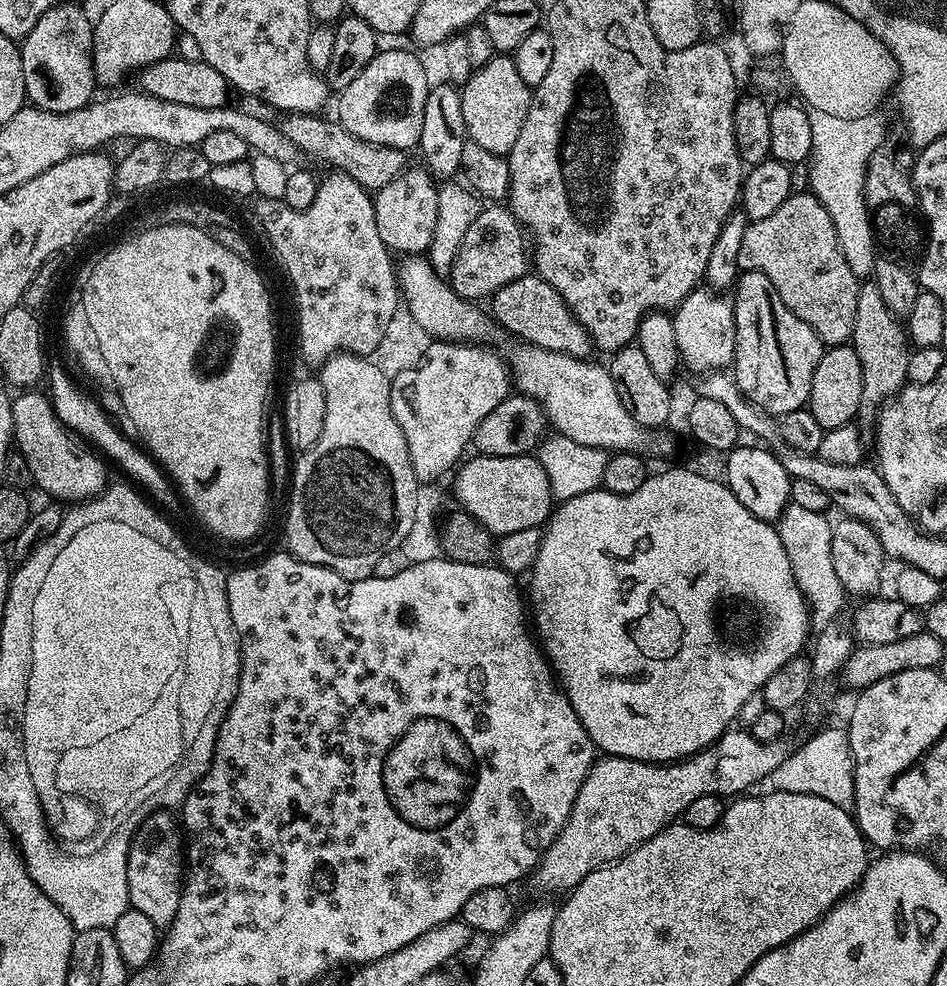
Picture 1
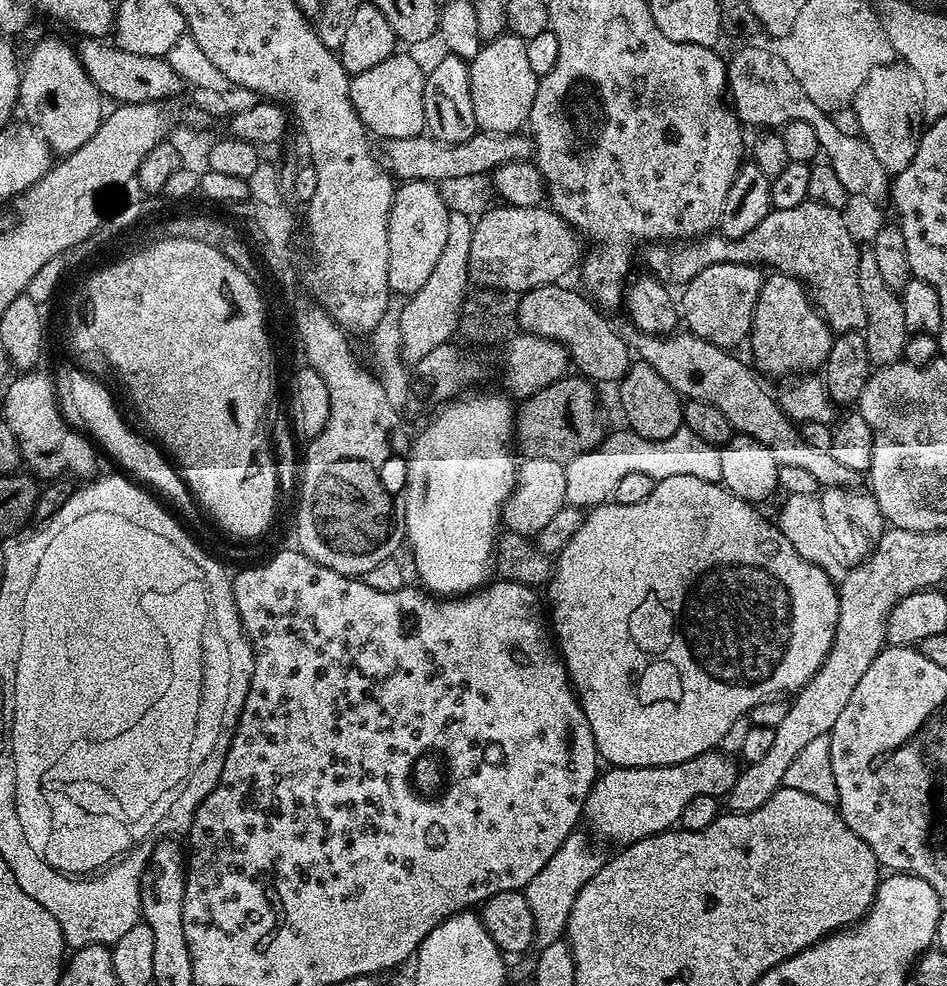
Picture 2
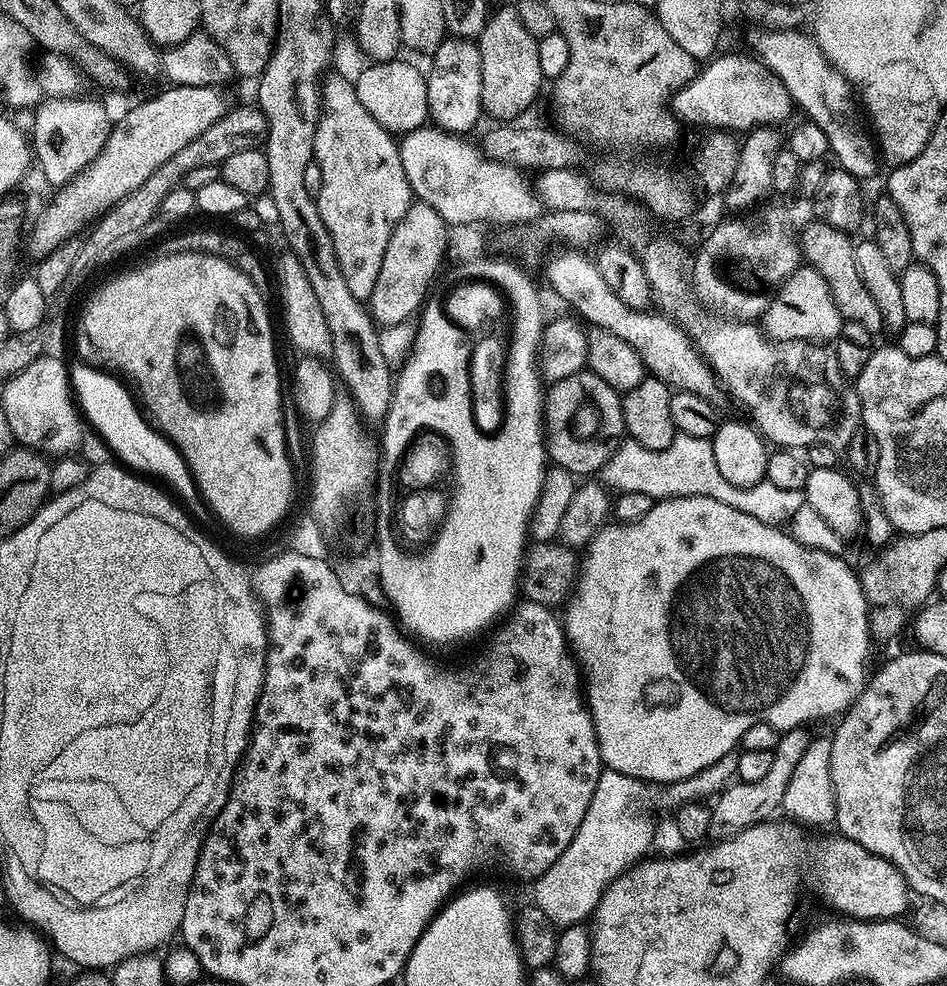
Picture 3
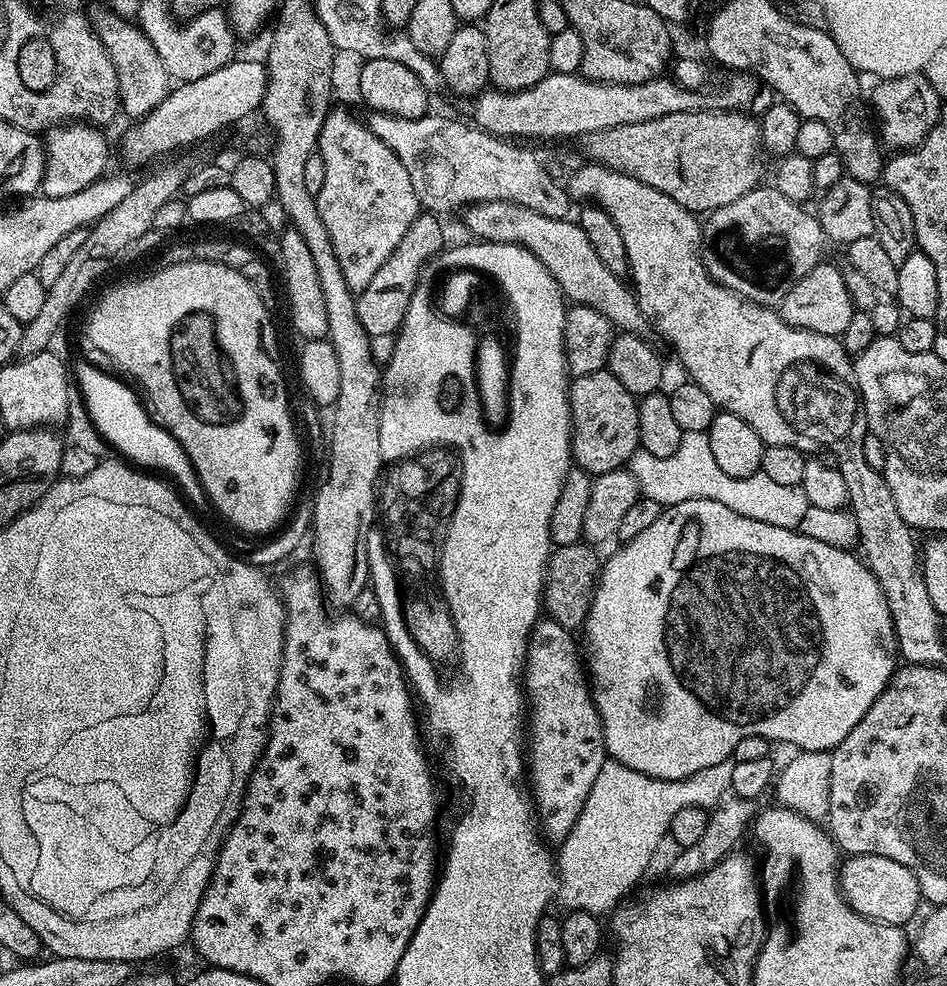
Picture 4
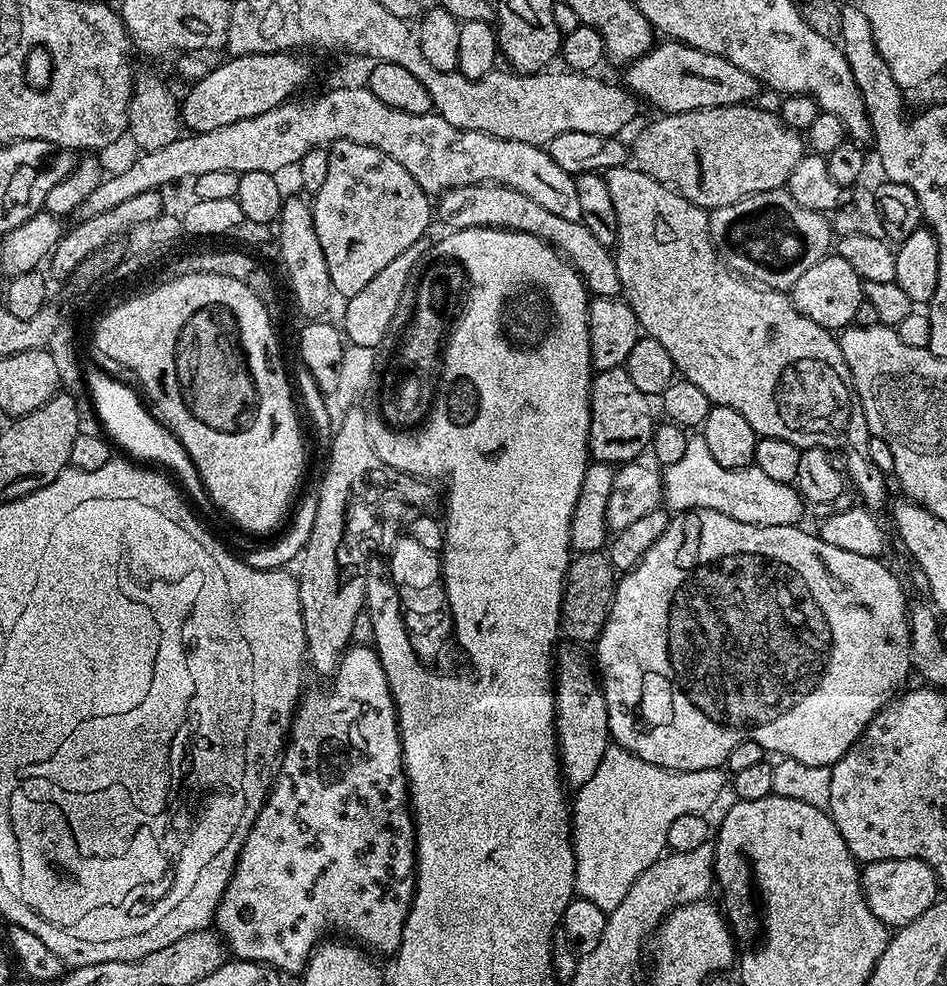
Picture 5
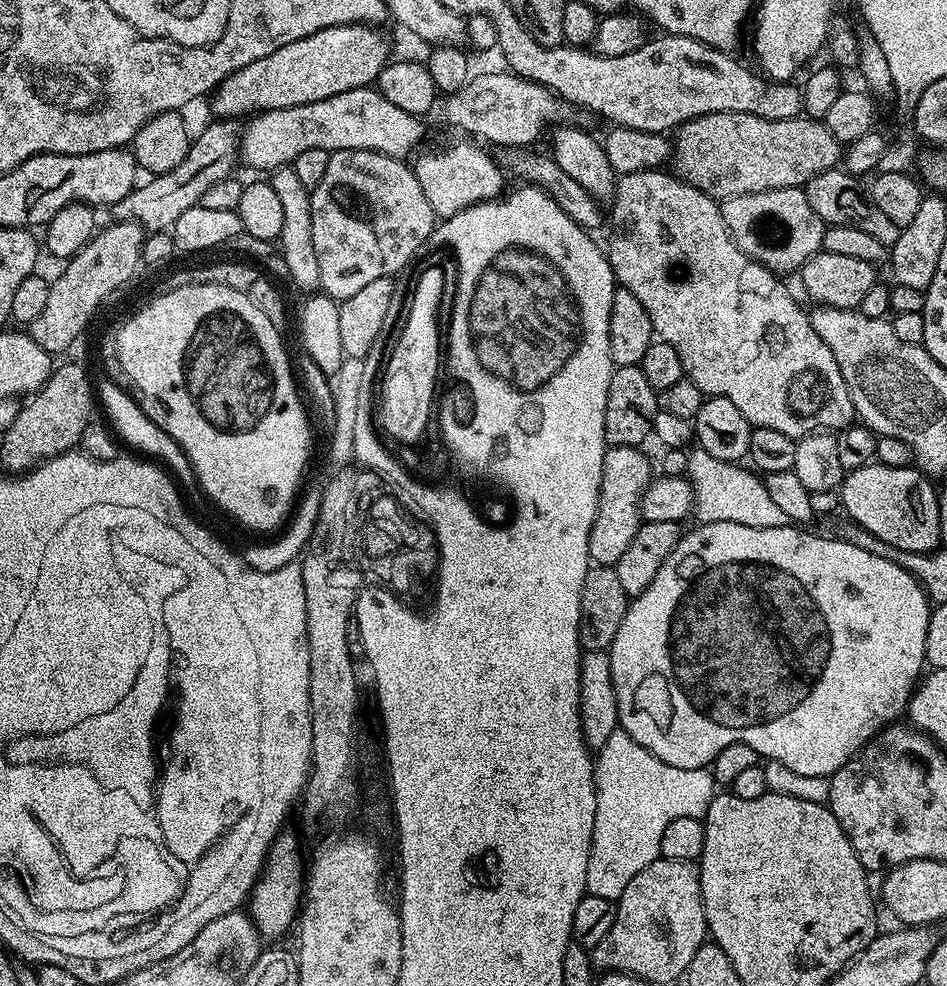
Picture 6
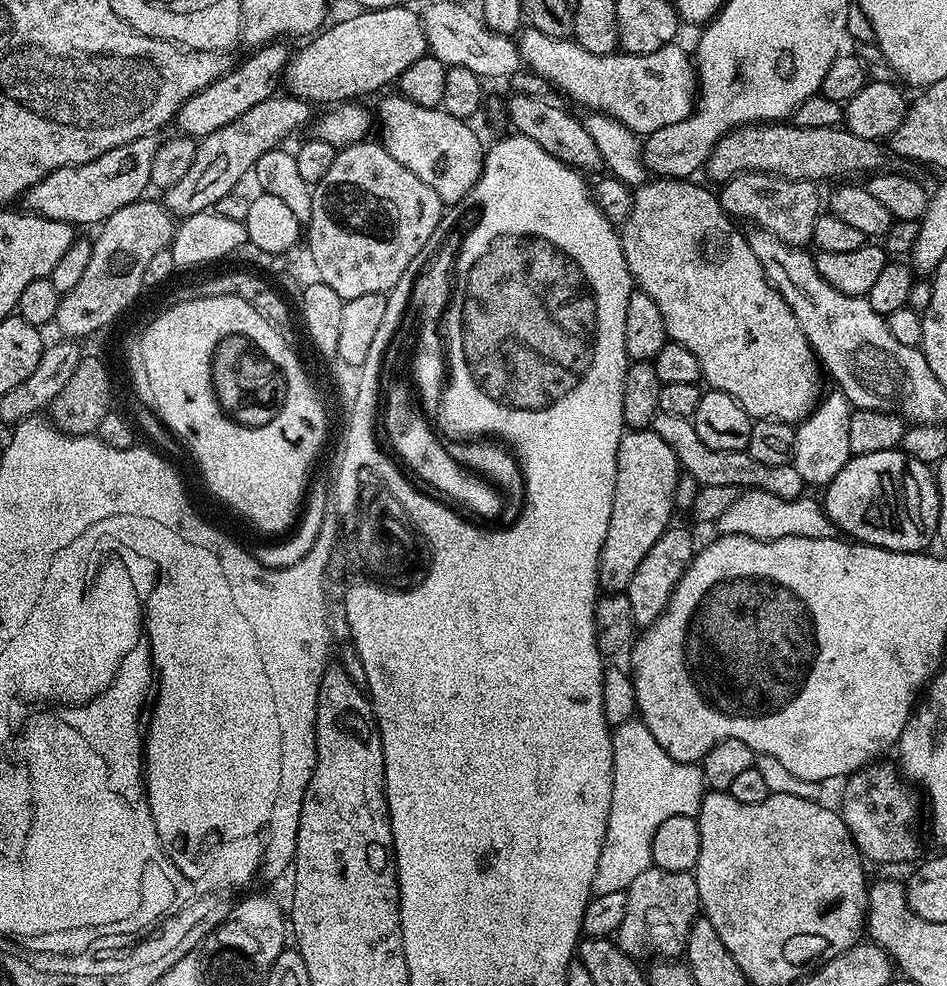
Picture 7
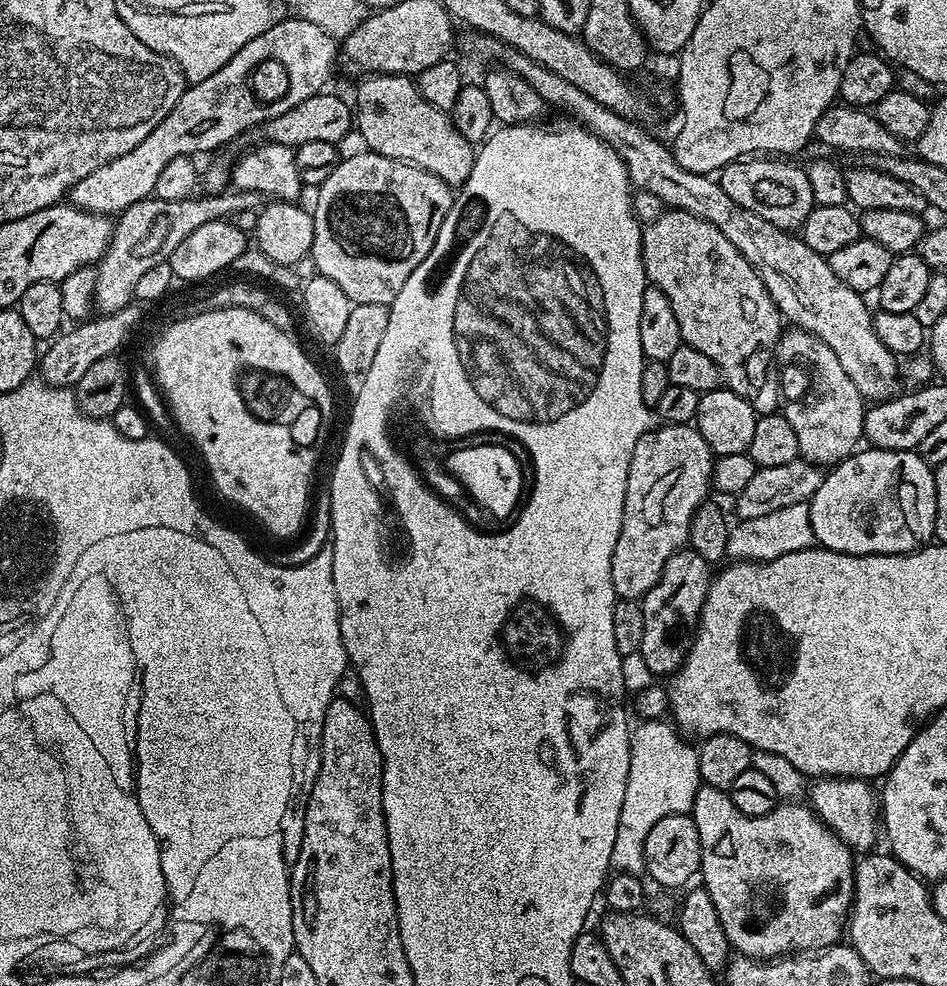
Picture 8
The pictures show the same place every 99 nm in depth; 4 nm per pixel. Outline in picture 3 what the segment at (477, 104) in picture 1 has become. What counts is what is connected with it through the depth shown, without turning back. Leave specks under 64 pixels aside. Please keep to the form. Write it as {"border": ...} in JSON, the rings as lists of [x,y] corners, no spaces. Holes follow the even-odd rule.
{"border":[[[515,7],[501,12],[493,11],[486,26],[480,32],[478,43],[482,54],[482,102],[480,107],[485,117],[493,116],[496,122],[512,122],[536,100],[540,84],[545,83],[542,65],[538,63],[536,39],[522,26]]]}

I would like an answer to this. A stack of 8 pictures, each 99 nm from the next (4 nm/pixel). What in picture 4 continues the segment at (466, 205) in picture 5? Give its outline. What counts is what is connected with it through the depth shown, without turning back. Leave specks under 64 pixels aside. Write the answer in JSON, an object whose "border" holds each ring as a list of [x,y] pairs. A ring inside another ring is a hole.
{"border":[[[491,200],[473,204],[463,209],[464,224],[473,232],[475,239],[489,244],[517,244],[519,248],[530,250],[546,266],[546,270],[556,279],[561,292],[572,304],[581,304],[598,310],[613,326],[613,329],[639,333],[642,317],[632,289],[621,277],[607,269],[606,262],[594,254],[594,246],[586,238],[579,223],[571,219],[543,217],[534,210],[523,208],[521,204],[511,204],[508,200]]]}

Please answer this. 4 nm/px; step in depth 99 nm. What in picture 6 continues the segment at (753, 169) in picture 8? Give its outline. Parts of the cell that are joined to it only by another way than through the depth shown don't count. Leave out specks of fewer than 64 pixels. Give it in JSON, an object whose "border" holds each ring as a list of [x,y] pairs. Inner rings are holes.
{"border":[[[779,188],[762,190],[754,194],[742,194],[729,200],[719,201],[720,213],[730,234],[750,260],[763,264],[771,272],[795,273],[814,253],[824,246],[822,218],[810,210],[803,188]]]}

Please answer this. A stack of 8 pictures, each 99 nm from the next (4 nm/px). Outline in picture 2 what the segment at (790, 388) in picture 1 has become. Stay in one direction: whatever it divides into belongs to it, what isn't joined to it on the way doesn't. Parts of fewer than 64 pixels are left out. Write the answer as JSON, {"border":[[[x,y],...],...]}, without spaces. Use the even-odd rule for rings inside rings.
{"border":[[[783,274],[765,275],[764,284],[760,287],[760,293],[756,299],[756,309],[752,315],[752,331],[750,333],[750,345],[752,344],[752,360],[757,373],[765,372],[768,376],[784,376],[792,378],[797,374],[812,374],[823,369],[824,359],[830,354],[830,346],[834,339],[834,333],[828,327],[823,316],[816,311],[807,291],[799,280]]]}

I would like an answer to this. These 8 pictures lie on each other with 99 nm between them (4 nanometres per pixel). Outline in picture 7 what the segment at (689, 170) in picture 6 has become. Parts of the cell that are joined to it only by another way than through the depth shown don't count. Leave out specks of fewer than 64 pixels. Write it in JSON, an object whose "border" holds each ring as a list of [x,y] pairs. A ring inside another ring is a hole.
{"border":[[[761,122],[759,124],[746,124],[737,126],[724,133],[708,153],[706,173],[712,180],[723,182],[733,180],[744,172],[767,172],[770,176],[785,176],[788,180],[832,180],[835,176],[840,178],[852,178],[855,172],[863,174],[876,174],[881,171],[884,164],[886,148],[879,140],[867,140],[858,138],[843,126],[826,128],[824,126],[798,126],[795,122]]]}

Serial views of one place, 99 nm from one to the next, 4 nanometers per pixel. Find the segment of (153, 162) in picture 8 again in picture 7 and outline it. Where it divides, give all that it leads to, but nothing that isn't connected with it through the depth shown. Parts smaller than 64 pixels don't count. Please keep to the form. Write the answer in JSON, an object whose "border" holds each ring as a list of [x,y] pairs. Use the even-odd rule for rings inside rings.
{"border":[[[273,42],[265,44],[253,51],[252,56],[248,56],[240,65],[229,67],[224,75],[220,76],[210,86],[206,86],[198,94],[191,96],[188,101],[180,107],[174,121],[175,127],[180,127],[179,131],[189,138],[203,138],[214,134],[214,130],[218,130],[222,126],[226,126],[230,122],[234,122],[234,118],[246,114],[246,110],[250,110],[250,106],[258,106],[258,102],[266,102],[266,98],[270,98],[277,91],[276,79],[281,79],[282,73],[285,71],[290,61],[290,51],[284,42]],[[155,135],[143,136],[134,142],[126,142],[114,150],[106,150],[106,154],[102,154],[85,164],[71,164],[46,174],[34,187],[24,193],[22,197],[23,207],[33,216],[50,218],[73,226],[79,226],[79,224],[99,226],[103,224],[110,218],[110,214],[114,214],[114,210],[122,210],[122,206],[130,206],[135,200],[141,199],[147,193],[144,191],[149,191],[150,162],[158,147],[158,140],[156,139]]]}

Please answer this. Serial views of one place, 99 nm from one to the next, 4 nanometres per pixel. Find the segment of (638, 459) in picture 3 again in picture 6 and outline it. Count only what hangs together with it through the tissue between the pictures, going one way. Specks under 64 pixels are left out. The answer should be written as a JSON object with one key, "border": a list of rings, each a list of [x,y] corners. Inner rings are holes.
{"border":[[[698,446],[688,452],[687,479],[692,485],[696,499],[694,516],[699,523],[738,522],[742,526],[759,528],[782,528],[789,523],[789,518],[781,507],[770,498],[770,493],[763,479],[755,471],[736,462],[719,460]]]}

